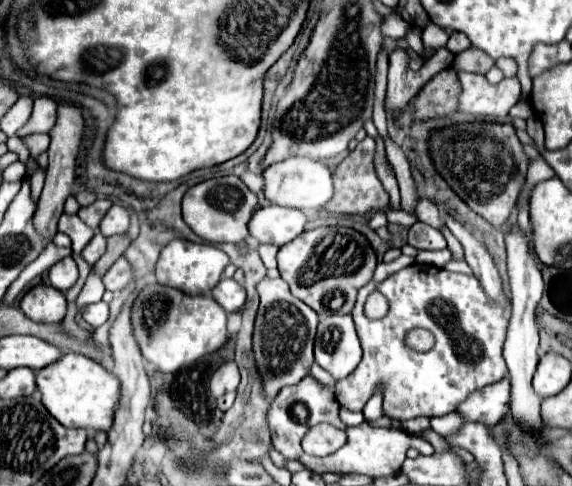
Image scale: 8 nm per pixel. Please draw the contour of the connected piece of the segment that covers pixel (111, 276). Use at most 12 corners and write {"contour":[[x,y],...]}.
{"contour":[[122,257],[104,275],[106,289],[124,289],[134,279],[132,265]]}

